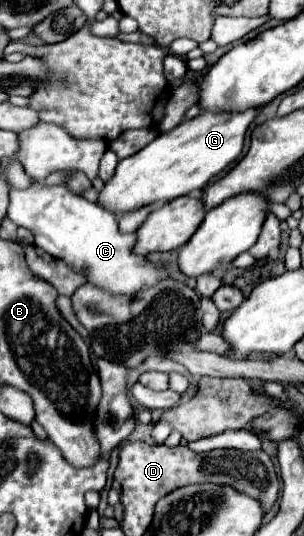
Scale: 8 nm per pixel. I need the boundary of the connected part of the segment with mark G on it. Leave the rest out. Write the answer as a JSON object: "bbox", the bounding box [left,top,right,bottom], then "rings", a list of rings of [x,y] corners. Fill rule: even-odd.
{"bbox":[97,110,257,214],"rings":[[[247,110],[241,114],[201,112],[193,120],[183,120],[173,130],[159,134],[137,154],[119,160],[115,176],[109,178],[99,190],[97,204],[113,214],[121,214],[151,204],[165,204],[179,196],[199,192],[209,184],[213,176],[237,160],[243,150],[245,132],[255,114],[257,110]]]}

